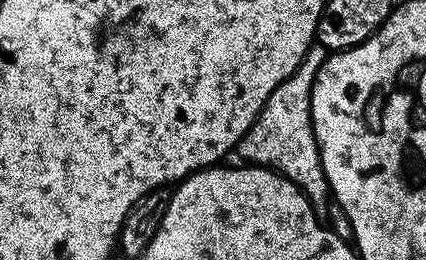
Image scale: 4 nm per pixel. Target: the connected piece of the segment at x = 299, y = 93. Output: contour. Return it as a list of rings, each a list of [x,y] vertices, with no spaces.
[[[314,43],[309,46],[299,67],[295,67],[293,74],[283,79],[283,83],[279,83],[271,95],[267,95],[255,123],[247,130],[235,150],[236,156],[242,157],[242,162],[268,167],[295,183],[302,195],[313,204],[313,210],[321,219],[328,218],[331,194],[315,139],[309,100],[313,94],[315,75],[319,75],[319,67],[323,67],[326,56],[327,50],[322,45]]]

